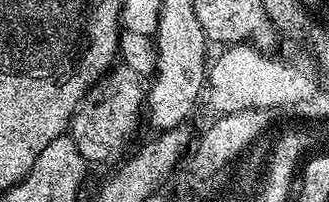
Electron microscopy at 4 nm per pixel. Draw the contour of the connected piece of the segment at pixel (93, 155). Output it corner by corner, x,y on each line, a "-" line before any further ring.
123,63
114,65
79,102
71,117
69,137
89,164
111,164
126,150
127,140
134,136
139,120
142,121
144,108
145,82
142,76

